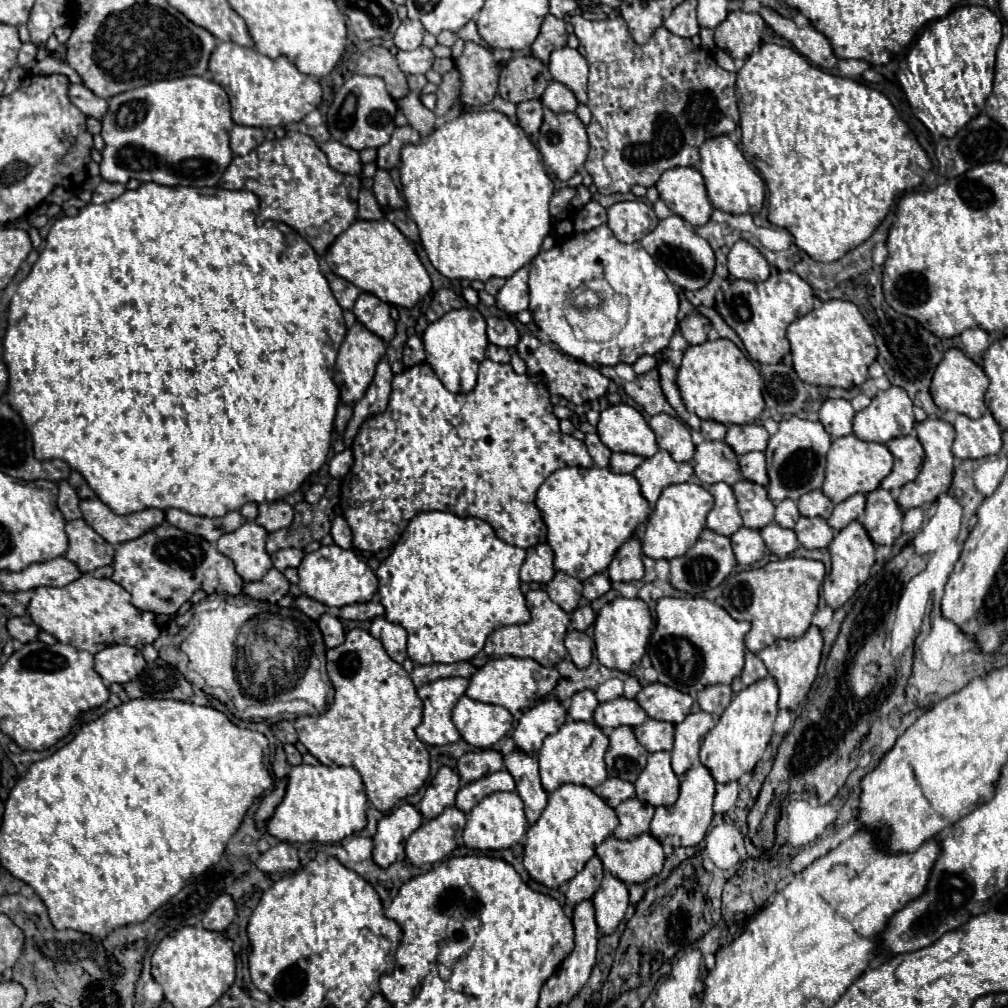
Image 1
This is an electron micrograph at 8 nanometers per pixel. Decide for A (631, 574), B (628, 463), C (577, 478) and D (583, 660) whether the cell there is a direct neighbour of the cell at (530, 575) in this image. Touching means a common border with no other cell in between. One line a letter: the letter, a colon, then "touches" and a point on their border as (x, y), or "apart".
A: apart
B: apart
C: touches (553, 555)
D: apart

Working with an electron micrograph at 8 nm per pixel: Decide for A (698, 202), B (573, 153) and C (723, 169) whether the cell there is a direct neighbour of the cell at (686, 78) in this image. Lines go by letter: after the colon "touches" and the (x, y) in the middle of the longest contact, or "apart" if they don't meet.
A: touches (674, 167)
B: touches (588, 148)
C: touches (703, 143)

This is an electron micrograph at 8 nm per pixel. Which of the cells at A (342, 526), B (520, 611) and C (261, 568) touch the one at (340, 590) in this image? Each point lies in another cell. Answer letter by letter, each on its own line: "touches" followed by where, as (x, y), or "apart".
A: touches (342, 547)
B: touches (378, 582)
C: apart

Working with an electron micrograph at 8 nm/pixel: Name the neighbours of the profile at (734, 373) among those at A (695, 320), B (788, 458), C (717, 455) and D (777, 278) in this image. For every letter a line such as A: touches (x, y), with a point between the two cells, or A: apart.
A: touches (698, 343)
B: apart
C: apart
D: touches (750, 359)

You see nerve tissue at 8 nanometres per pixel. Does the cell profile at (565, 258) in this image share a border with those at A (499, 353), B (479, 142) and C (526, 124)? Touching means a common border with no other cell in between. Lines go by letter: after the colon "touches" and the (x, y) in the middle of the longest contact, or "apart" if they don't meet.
A: apart
B: touches (533, 258)
C: apart

